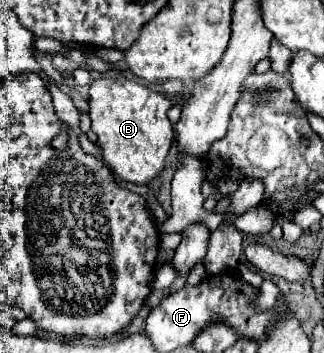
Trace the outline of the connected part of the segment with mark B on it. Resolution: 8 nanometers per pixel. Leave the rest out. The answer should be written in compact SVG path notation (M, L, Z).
M98 78L90 84L90 120L98 134L102 158L126 182L146 184L164 168L164 160L174 140L174 126L168 120L172 102L164 92L146 88L134 80L116 82Z

